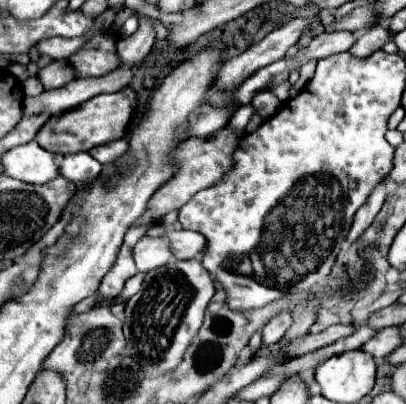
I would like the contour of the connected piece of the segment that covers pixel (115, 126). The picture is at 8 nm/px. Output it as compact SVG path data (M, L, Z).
M129 86L119 92L113 92L113 94L93 96L91 100L83 102L81 106L77 106L73 110L51 116L47 120L47 124L37 132L35 140L37 140L37 144L41 144L41 148L45 148L47 152L53 152L53 154L87 152L93 146L123 138L135 106L137 106L137 94Z

